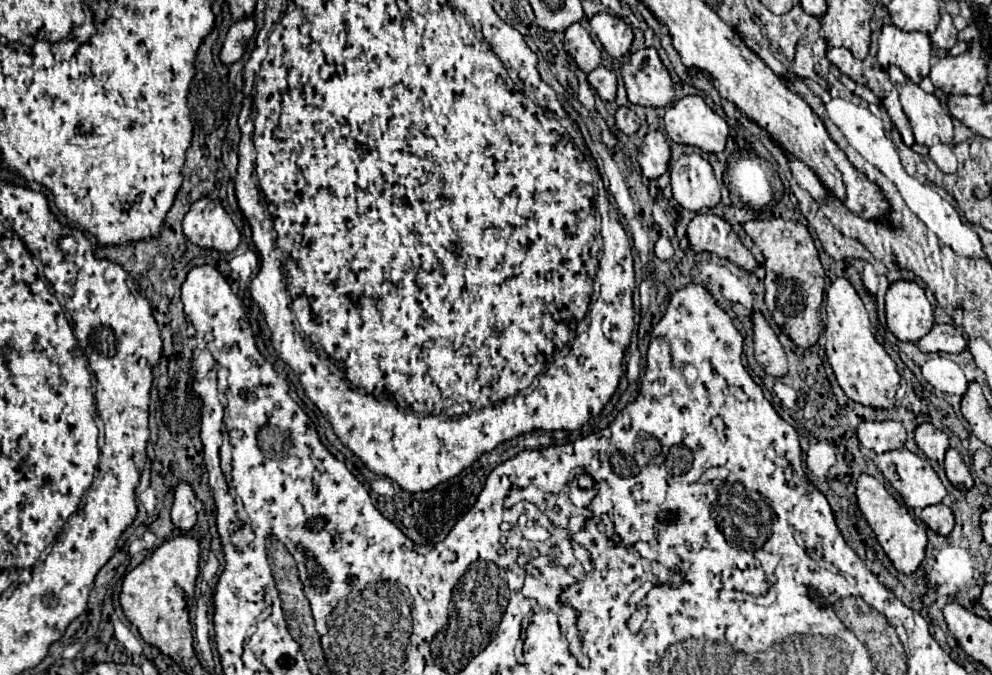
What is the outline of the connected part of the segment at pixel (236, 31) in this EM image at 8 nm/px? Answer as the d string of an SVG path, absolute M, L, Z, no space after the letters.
M253 18L247 20L239 20L239 24L233 24L227 32L227 38L223 42L223 48L219 52L219 58L223 64L231 66L233 62L237 62L243 54L245 54L245 46L247 40L255 34L255 22Z

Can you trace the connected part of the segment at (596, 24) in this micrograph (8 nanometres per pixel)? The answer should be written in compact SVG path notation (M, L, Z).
M595 14L591 18L591 30L601 40L605 52L613 58L621 58L633 44L633 30L617 16Z

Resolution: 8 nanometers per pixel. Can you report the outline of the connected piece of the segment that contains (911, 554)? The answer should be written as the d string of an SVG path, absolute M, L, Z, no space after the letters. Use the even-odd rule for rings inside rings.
M861 474L857 480L857 506L863 512L863 516L867 518L869 528L873 530L873 534L877 536L877 542L881 544L883 552L887 554L887 558L893 562L893 566L903 572L903 574L913 574L917 570L917 566L921 564L923 556L925 556L925 546L927 546L927 536L925 536L925 528L919 526L907 512L905 506L901 506L887 490L883 484L879 484L873 476L869 474Z

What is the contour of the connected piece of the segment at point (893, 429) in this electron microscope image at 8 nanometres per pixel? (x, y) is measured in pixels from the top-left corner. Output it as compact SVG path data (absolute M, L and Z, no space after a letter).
M861 422L857 428L861 446L875 450L877 454L903 448L905 428L901 422Z

